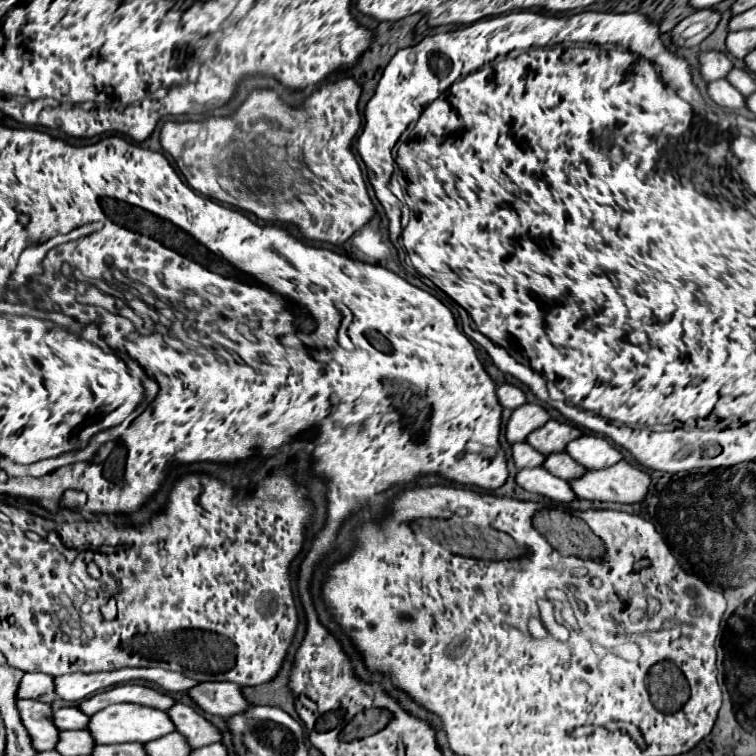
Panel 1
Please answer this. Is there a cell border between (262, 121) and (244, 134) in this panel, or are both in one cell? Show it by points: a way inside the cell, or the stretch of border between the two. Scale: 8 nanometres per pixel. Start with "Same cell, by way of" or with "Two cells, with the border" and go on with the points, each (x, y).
Same cell, by way of (254, 130)

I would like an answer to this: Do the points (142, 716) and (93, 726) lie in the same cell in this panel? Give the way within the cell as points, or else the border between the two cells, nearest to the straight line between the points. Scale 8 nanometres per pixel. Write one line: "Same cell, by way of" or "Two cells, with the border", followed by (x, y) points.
Same cell, by way of (117, 721)

